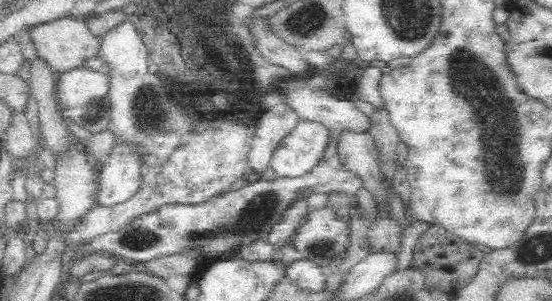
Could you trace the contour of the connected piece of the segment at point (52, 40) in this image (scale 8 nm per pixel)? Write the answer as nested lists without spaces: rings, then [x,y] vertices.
[[[55,19],[49,23],[41,23],[28,31],[36,47],[36,53],[44,57],[51,67],[58,73],[67,73],[72,69],[85,68],[90,59],[102,58],[102,36],[95,35],[88,27],[85,20]]]

